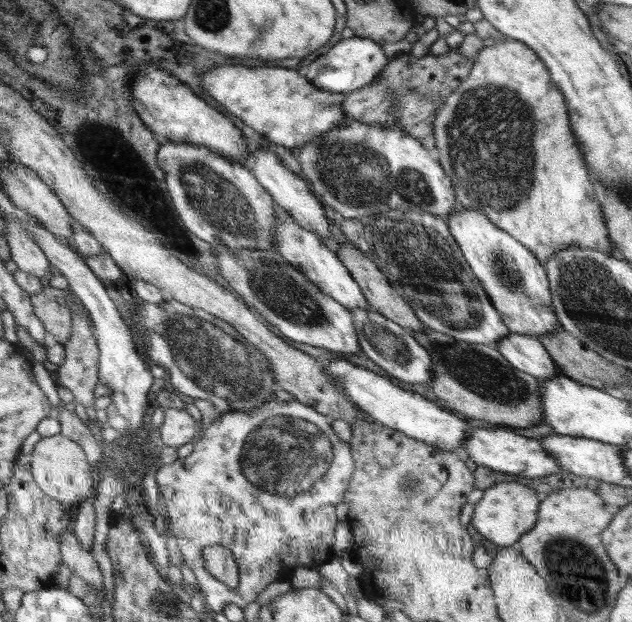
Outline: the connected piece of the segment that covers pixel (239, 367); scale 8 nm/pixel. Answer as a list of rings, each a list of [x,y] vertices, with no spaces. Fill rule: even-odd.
[[[165,298],[160,305],[140,300],[144,304],[134,309],[136,325],[146,335],[145,342],[150,347],[148,351],[142,350],[143,357],[149,365],[160,365],[167,370],[164,383],[171,389],[178,390],[184,396],[188,395],[194,399],[211,401],[218,412],[216,417],[234,413],[234,411],[252,411],[252,408],[274,399],[272,387],[275,381],[264,354],[253,345],[239,339],[239,333],[223,319],[220,320],[203,309],[194,309],[174,299],[170,301]]]

